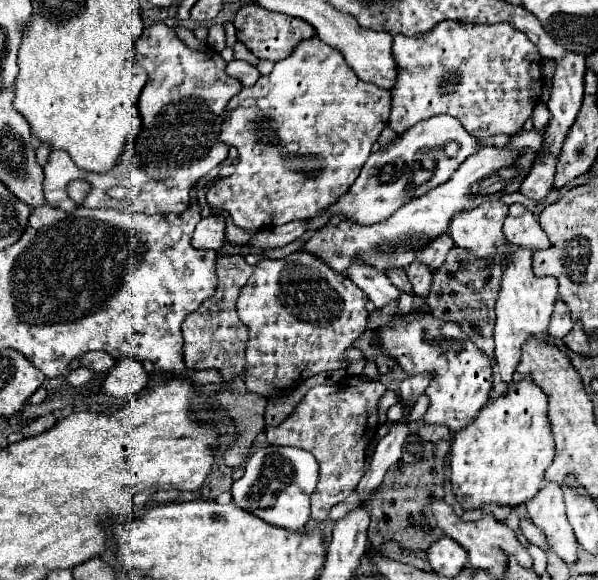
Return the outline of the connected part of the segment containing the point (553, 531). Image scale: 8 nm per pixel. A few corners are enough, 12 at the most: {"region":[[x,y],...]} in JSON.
{"region":[[544,482],[526,502],[528,518],[566,564],[578,544],[560,486]]}

